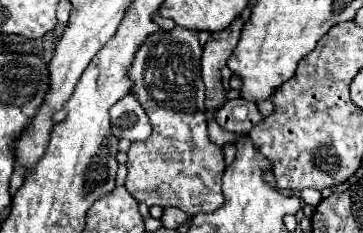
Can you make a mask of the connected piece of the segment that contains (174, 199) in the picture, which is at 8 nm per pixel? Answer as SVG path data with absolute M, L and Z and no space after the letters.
M174 27L172 31L150 35L136 53L130 69L130 77L134 79L132 93L150 117L152 135L142 143L132 143L128 151L126 189L136 201L148 207L178 207L192 217L198 213L212 213L224 203L224 155L222 149L208 139L200 55L202 47L198 43L198 33Z

